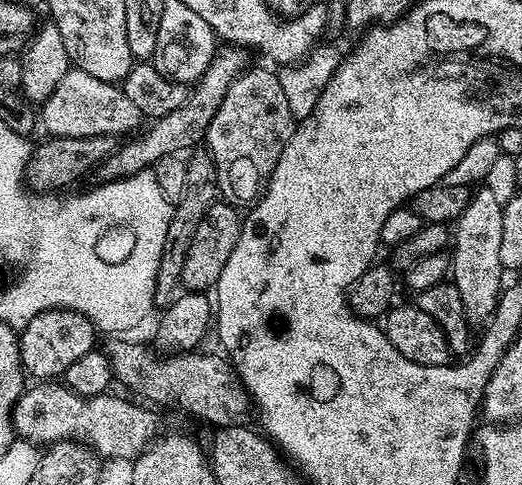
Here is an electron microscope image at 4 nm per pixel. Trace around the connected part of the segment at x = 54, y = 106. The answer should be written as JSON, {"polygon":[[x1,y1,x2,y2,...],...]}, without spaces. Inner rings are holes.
{"polygon":[[69,67,68,73,54,86,50,98,44,101,38,112,42,128,48,136,65,136,66,138,86,138,87,136,110,136,120,138,123,132,135,133,142,123,138,106,126,98,120,84,102,82,86,74,81,68]]}

